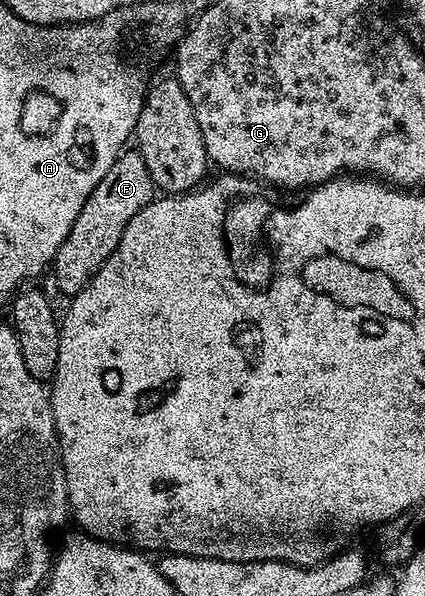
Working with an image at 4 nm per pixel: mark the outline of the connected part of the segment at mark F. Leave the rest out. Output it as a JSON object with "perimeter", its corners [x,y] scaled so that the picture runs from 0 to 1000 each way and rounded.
{"perimeter":[[[322,252],[289,253],[275,272],[235,299],[226,319],[207,326],[207,339],[198,339],[198,352],[179,359],[179,372],[169,372],[169,386],[160,386],[160,398],[151,411],[141,413],[127,435],[132,473],[139,483],[174,498],[235,453],[254,431],[273,419],[301,372],[339,346],[348,346],[367,334],[367,317],[358,305],[358,292],[348,292],[348,279],[339,279],[339,265]]]}

